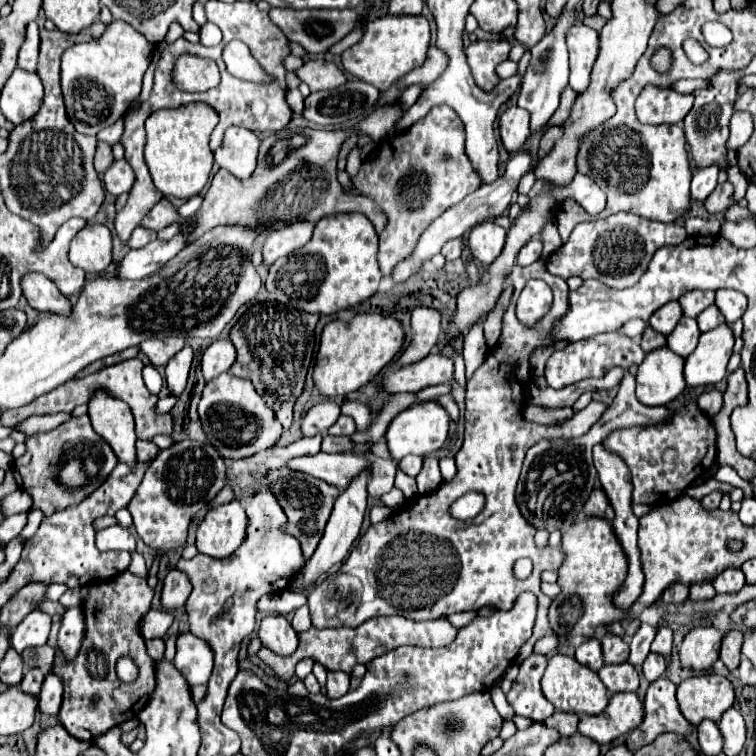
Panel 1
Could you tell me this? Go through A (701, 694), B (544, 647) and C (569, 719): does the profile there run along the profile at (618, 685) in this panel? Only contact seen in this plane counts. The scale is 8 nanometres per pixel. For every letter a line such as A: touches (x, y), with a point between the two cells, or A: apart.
A: apart
B: apart
C: apart

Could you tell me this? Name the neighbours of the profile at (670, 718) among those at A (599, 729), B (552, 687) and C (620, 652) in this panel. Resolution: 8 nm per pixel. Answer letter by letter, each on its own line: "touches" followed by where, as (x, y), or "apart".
A: touches (641, 721)
B: apart
C: apart

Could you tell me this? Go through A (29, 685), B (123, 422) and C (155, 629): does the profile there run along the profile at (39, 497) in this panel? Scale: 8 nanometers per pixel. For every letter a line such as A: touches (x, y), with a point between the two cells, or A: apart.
A: apart
B: touches (102, 438)
C: apart

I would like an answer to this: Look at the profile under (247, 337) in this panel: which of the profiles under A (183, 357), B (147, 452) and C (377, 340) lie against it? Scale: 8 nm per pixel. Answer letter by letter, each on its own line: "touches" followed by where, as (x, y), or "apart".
A: apart
B: apart
C: touches (315, 351)

